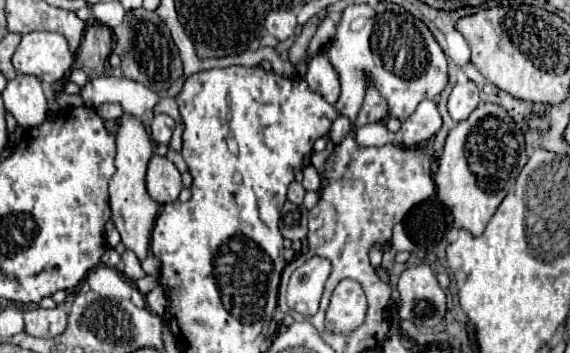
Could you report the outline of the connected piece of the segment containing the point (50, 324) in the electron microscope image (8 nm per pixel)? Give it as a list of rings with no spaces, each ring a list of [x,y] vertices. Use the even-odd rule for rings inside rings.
[[[61,305],[55,309],[25,311],[25,331],[33,337],[55,337],[67,327],[67,313]]]

